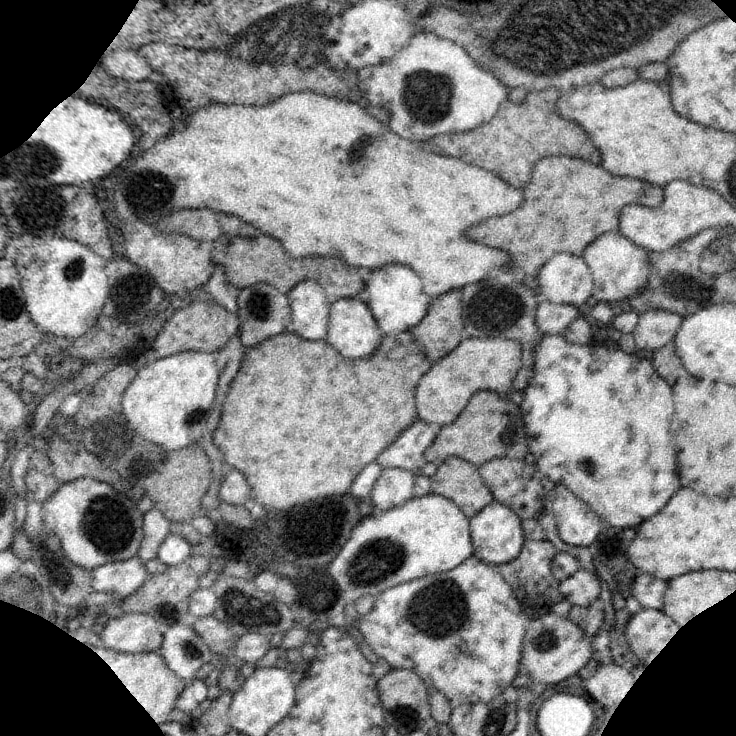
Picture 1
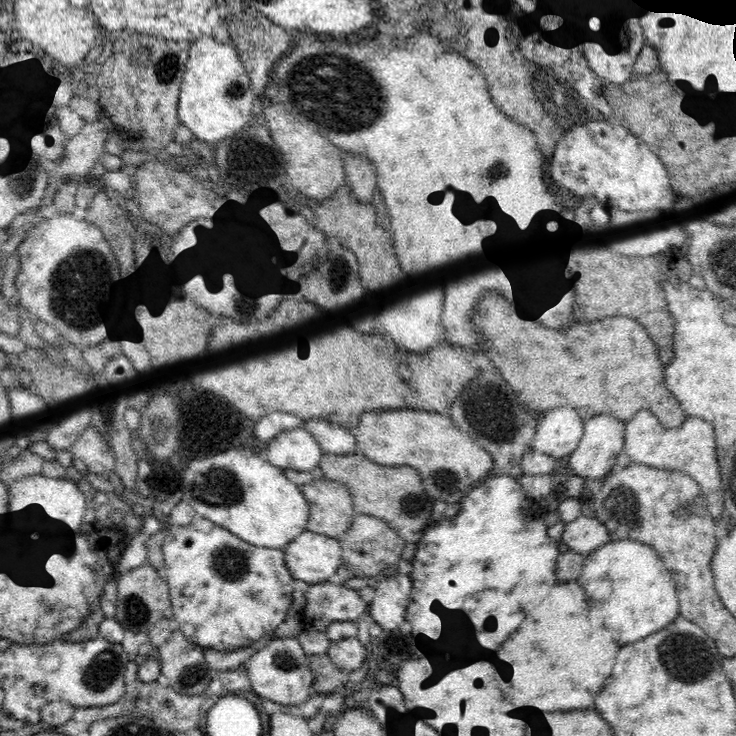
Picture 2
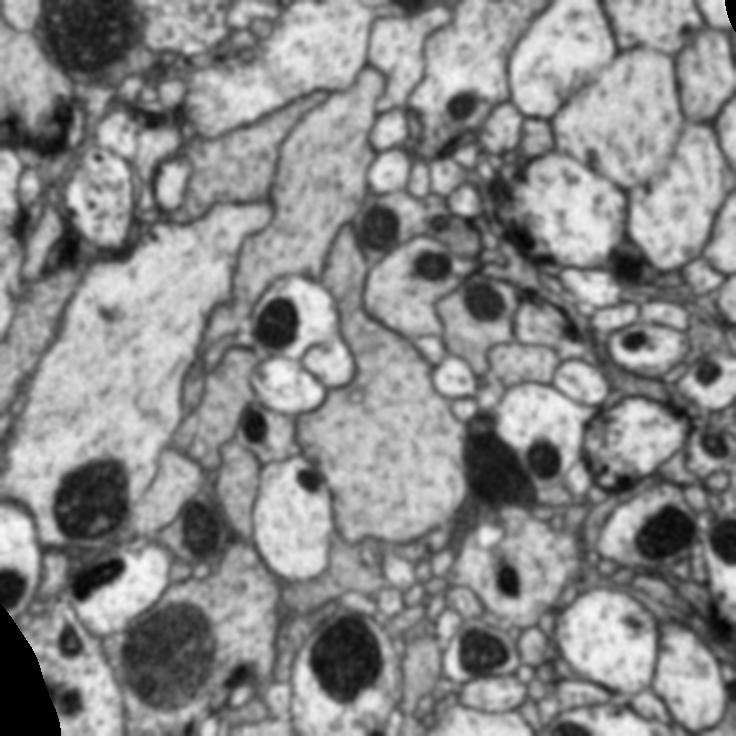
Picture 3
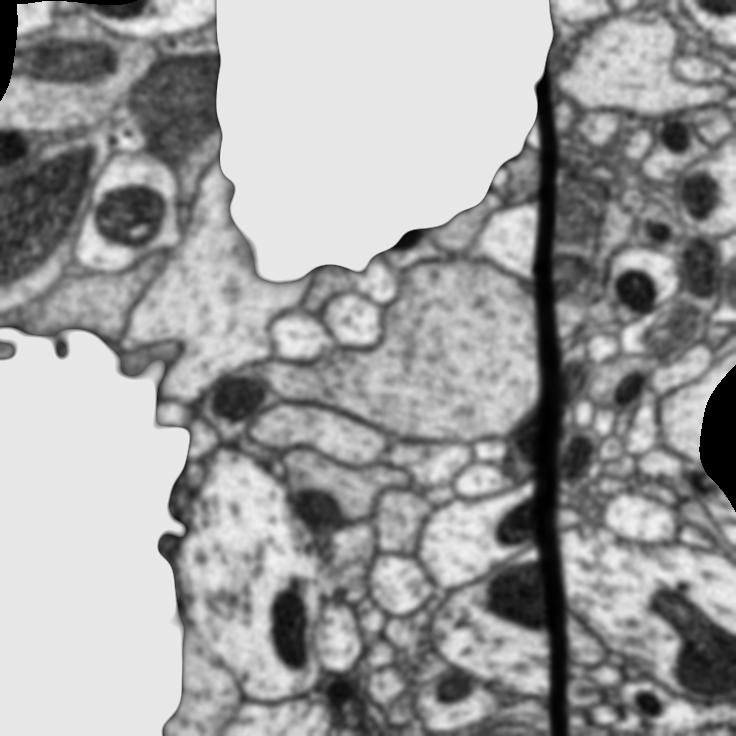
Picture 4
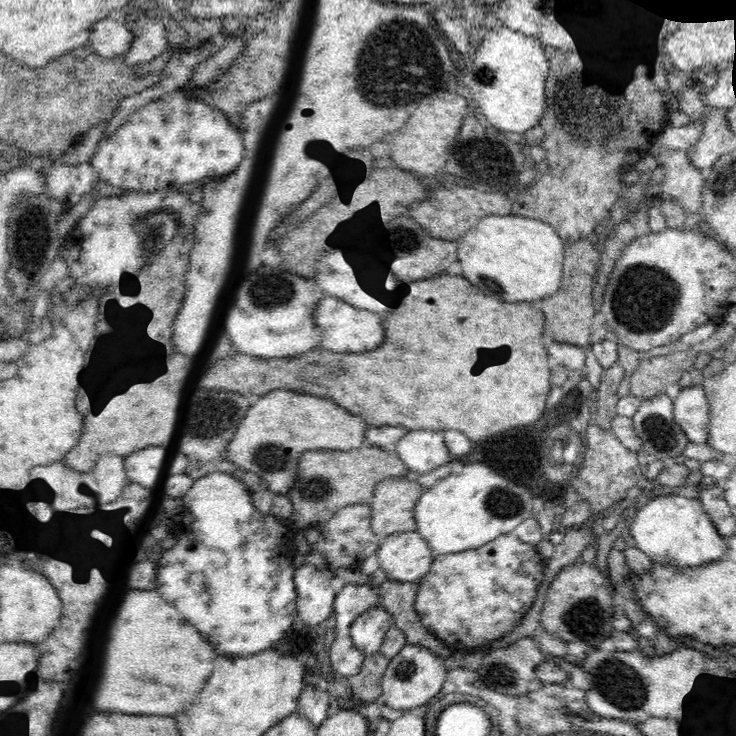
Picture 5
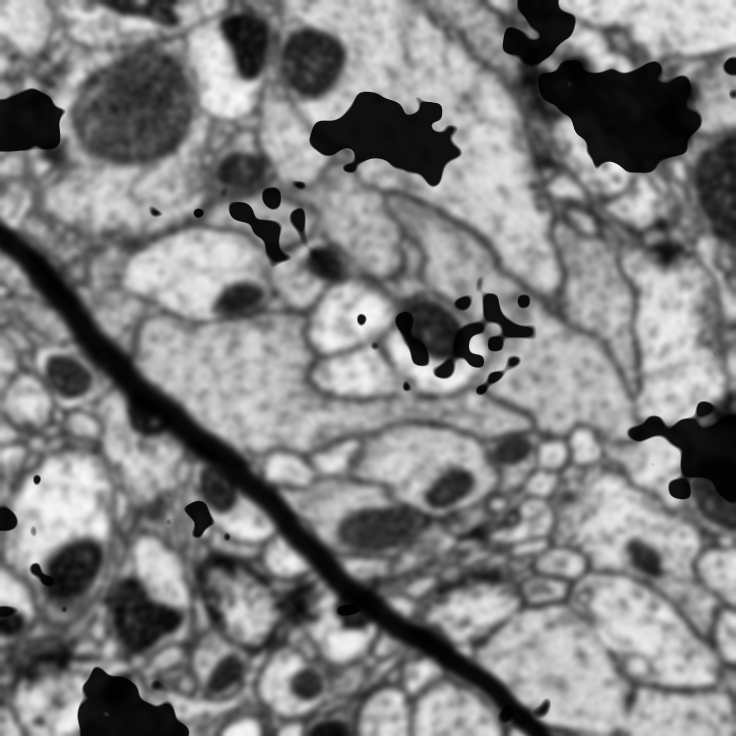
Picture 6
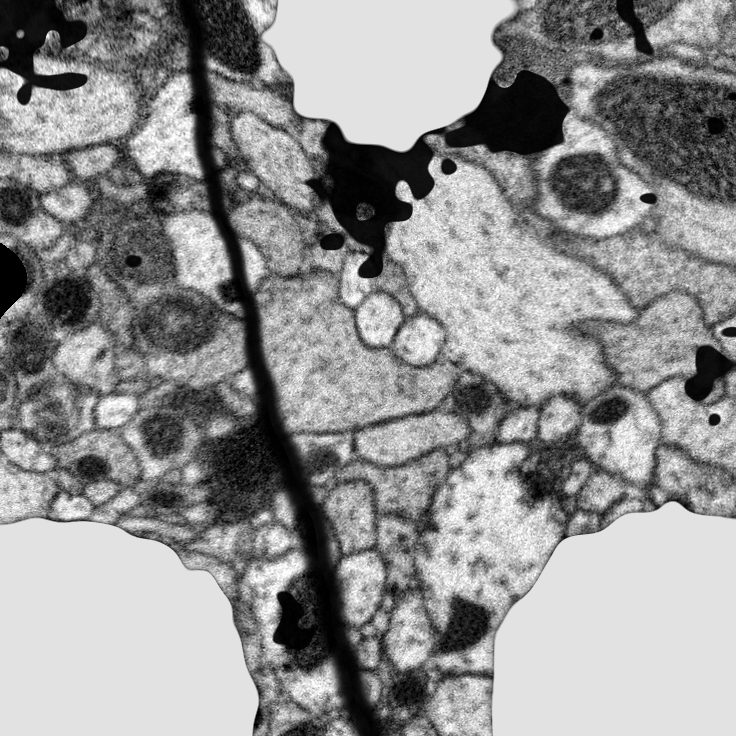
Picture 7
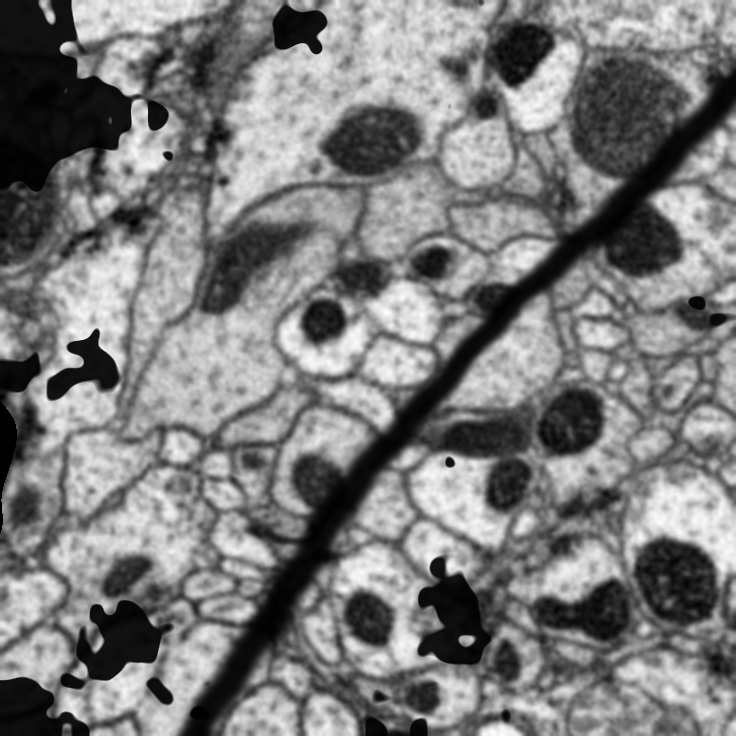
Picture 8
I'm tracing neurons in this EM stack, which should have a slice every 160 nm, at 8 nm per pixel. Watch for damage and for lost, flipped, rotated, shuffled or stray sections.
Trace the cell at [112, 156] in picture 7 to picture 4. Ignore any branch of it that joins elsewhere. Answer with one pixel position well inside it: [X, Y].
[598, 127]

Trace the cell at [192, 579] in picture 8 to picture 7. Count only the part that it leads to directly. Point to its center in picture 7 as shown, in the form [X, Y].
[601, 492]

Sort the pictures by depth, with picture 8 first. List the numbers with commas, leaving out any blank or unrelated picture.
8, 6, 3, 5, 2, 1, 4, 7

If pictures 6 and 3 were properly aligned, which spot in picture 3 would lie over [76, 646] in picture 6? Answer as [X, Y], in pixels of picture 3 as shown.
[699, 600]

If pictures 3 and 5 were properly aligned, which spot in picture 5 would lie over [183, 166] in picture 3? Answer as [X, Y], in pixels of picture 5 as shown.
[138, 252]

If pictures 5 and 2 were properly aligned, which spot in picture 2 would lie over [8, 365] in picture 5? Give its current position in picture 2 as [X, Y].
[730, 312]

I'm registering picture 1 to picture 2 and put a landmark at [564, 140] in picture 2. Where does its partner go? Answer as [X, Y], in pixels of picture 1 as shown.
[312, 58]

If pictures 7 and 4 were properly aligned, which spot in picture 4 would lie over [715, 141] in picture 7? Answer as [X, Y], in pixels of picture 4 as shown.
[3, 209]

